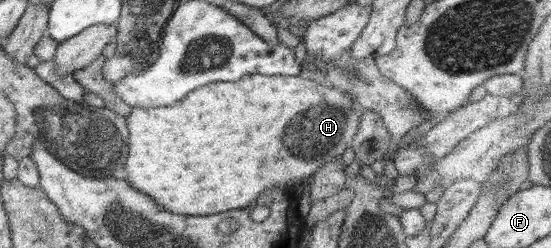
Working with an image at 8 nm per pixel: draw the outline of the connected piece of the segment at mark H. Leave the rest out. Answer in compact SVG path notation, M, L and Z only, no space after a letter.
M250 73L235 82L206 84L204 87L192 91L188 97L184 97L180 103L176 103L172 107L132 108L131 114L126 117L126 125L128 125L130 135L128 137L130 153L127 153L125 159L125 171L128 173L128 181L134 189L154 197L164 209L168 209L172 213L193 216L214 215L228 211L228 209L246 208L248 205L252 205L254 201L258 201L258 197L262 193L266 193L268 189L274 187L292 189L296 184L310 178L319 167L322 167L327 161L332 161L335 157L341 156L348 147L351 147L350 143L359 130L360 122L361 113L355 108L355 103L350 96L330 85L321 84L310 78L310 75L303 73L301 75L276 74L275 76L265 76L264 74Z

